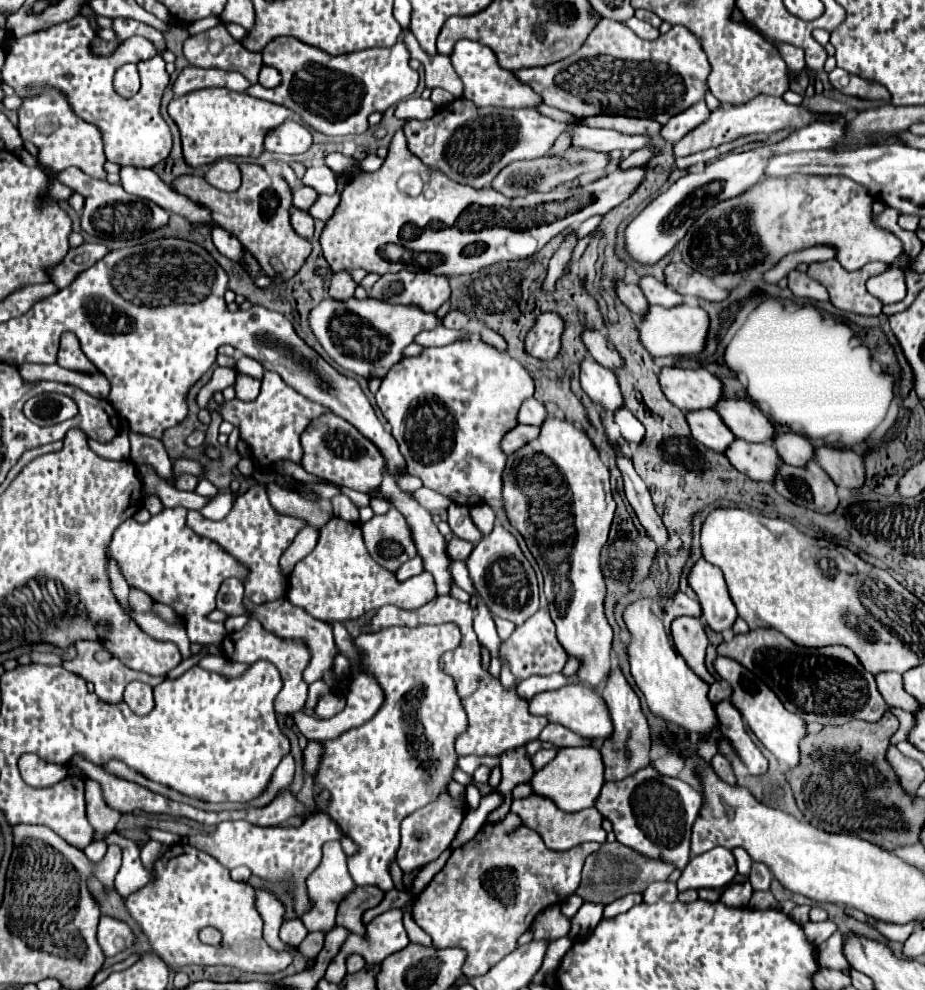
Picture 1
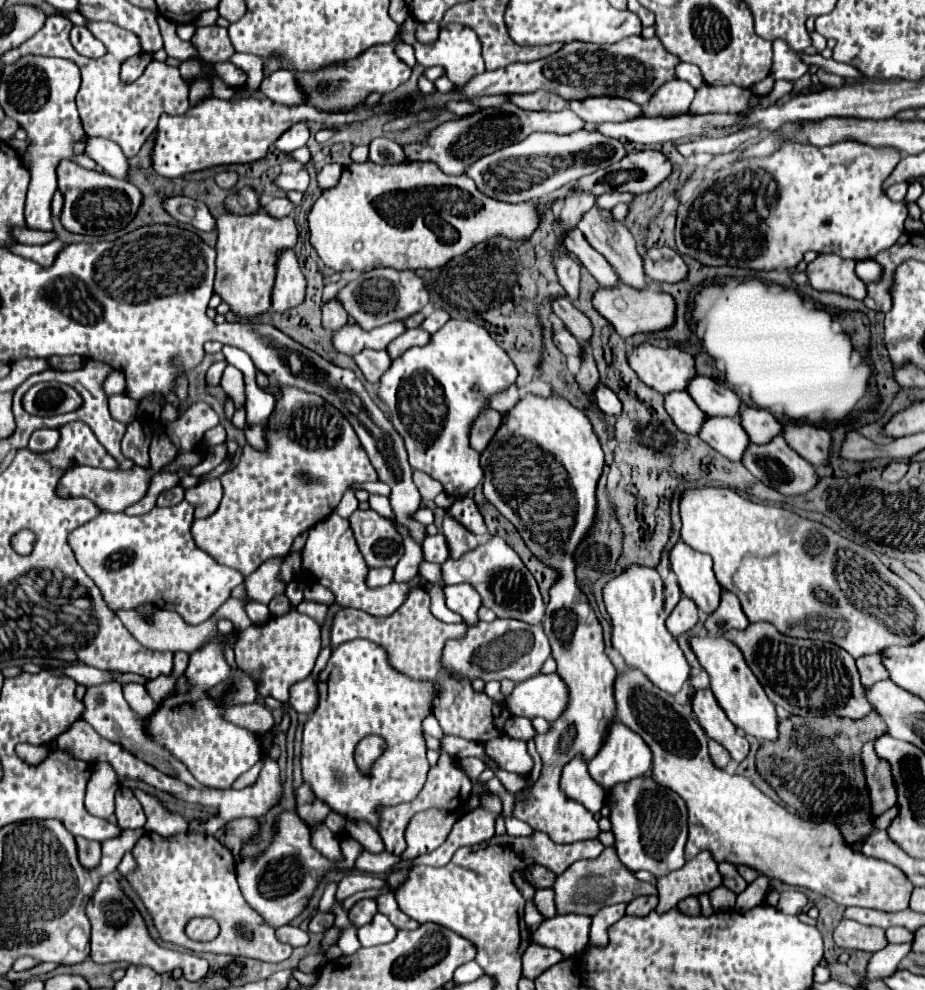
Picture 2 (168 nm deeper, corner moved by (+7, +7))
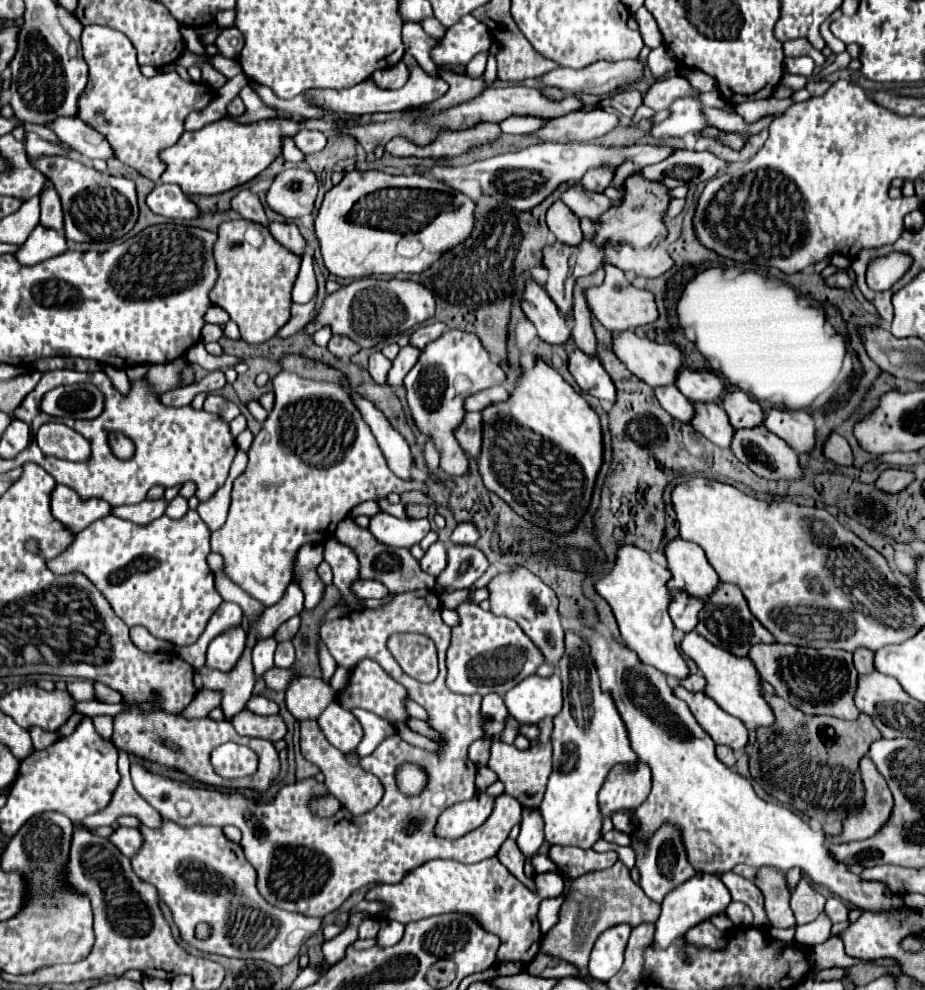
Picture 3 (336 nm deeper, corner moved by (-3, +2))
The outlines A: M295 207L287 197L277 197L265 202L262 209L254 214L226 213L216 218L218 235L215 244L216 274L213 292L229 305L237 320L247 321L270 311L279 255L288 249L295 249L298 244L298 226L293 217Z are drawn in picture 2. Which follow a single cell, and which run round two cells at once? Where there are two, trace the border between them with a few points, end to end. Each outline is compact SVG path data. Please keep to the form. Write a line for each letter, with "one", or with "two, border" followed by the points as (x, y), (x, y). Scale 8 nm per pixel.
A: two, border (261, 210), (273, 218), (284, 218), (289, 214), (292, 215)

